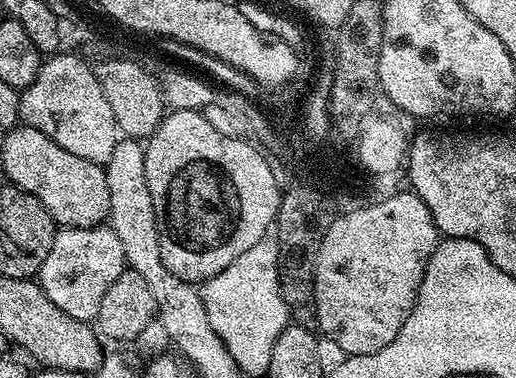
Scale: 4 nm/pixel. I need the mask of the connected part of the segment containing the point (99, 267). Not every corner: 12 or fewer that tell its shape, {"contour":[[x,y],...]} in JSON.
{"contour":[[59,227],[36,281],[94,322],[127,268],[113,228]]}

